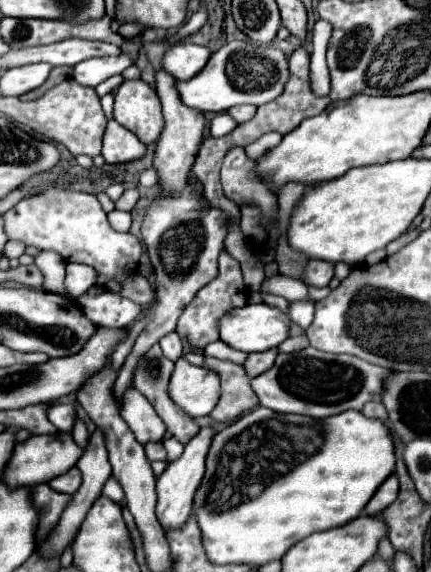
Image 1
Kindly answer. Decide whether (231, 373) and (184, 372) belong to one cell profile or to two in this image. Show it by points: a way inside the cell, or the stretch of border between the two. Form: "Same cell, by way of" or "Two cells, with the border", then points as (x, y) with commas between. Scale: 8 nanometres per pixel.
Two cells, with the border (184, 357), (195, 366), (209, 367), (209, 370), (214, 370), (217, 374), (220, 374), (221, 397), (217, 407), (208, 416)

